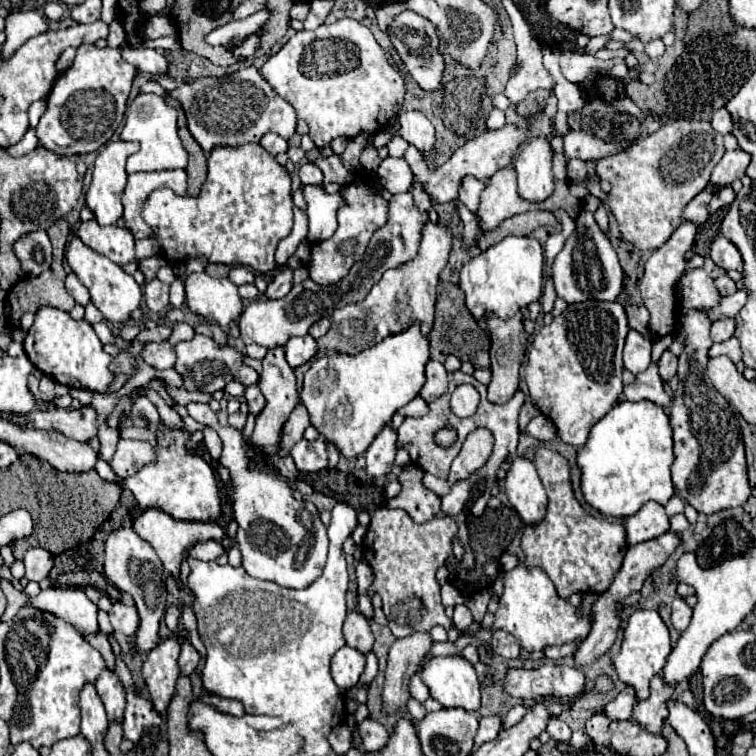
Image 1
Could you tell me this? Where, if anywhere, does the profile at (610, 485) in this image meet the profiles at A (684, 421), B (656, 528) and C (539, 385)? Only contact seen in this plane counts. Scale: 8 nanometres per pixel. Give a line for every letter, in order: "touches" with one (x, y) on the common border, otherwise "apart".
A: touches (673, 452)
B: touches (643, 504)
C: touches (595, 423)

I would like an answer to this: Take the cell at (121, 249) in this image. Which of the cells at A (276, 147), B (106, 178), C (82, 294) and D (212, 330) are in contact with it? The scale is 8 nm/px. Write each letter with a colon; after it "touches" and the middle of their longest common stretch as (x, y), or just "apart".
A: apart
B: touches (102, 225)
C: apart
D: apart

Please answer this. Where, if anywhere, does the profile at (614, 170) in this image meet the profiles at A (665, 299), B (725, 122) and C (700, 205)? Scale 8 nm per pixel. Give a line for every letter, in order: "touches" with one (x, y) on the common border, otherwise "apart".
A: touches (667, 238)
B: touches (715, 129)
C: touches (689, 201)

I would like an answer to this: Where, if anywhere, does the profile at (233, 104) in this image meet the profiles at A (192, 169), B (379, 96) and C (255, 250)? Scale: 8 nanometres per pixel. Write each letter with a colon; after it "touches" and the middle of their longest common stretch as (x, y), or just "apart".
A: touches (196, 141)
B: touches (277, 94)
C: touches (232, 146)

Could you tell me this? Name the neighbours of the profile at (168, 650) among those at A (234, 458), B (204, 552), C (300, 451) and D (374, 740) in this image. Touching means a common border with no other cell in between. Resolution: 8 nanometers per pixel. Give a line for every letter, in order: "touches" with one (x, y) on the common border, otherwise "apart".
A: apart
B: apart
C: apart
D: apart

